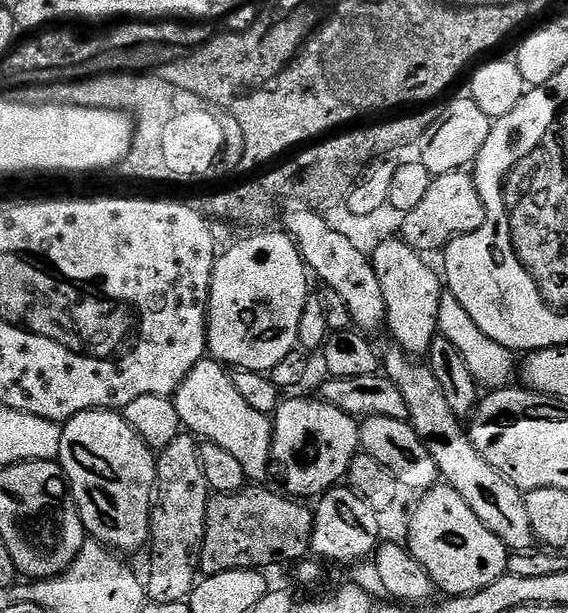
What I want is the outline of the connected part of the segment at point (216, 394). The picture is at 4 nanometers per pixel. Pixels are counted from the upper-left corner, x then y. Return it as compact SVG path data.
M204 359L185 375L179 390L173 395L177 415L183 421L183 429L204 442L225 447L245 471L252 482L259 483L267 473L271 459L271 431L273 421L270 416L245 403L237 392L232 374L220 362Z

